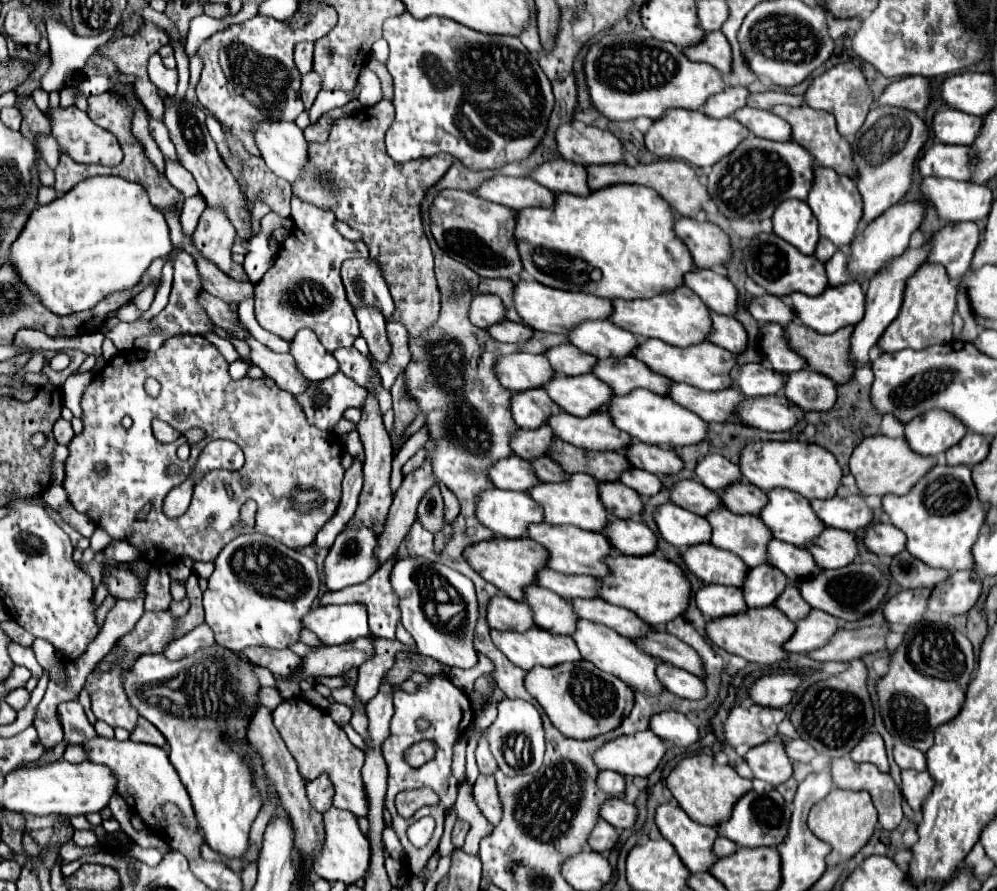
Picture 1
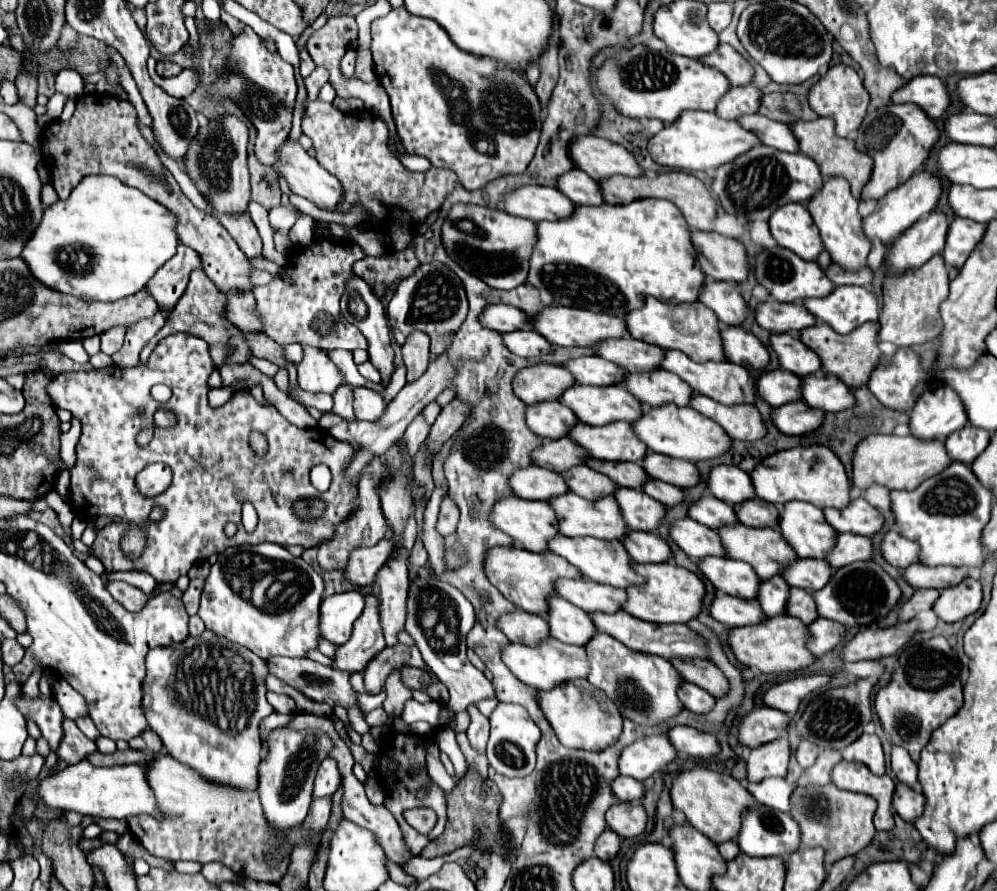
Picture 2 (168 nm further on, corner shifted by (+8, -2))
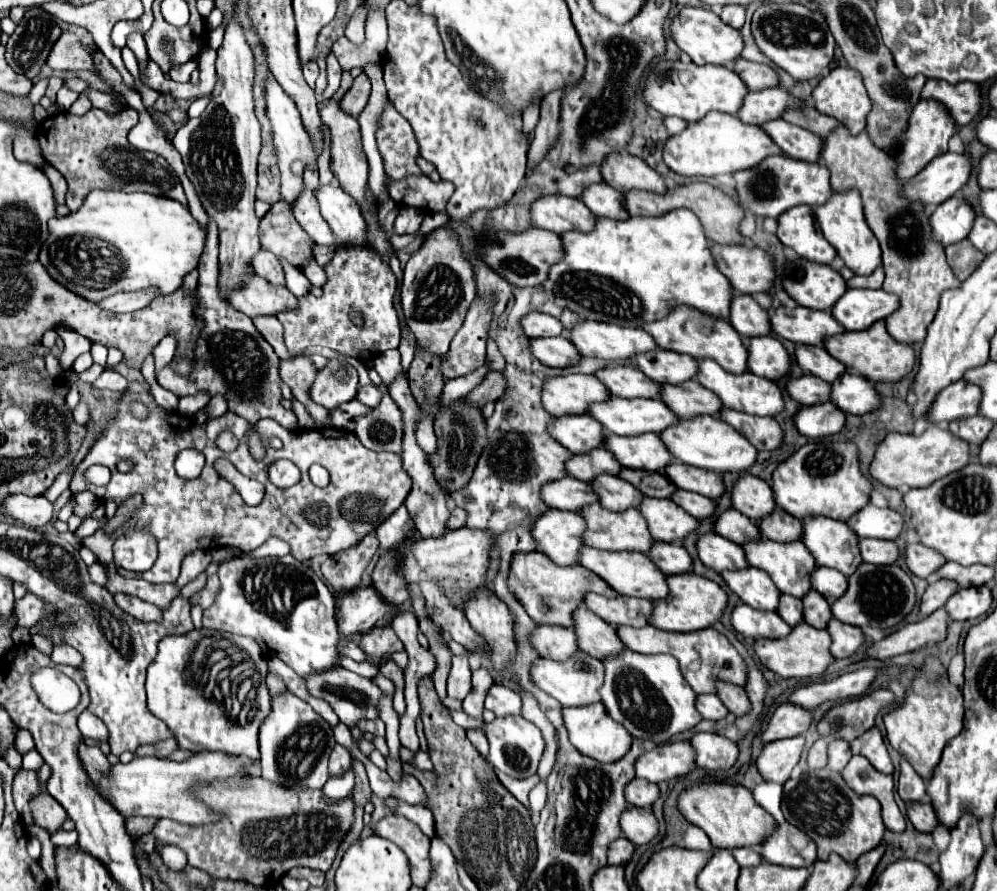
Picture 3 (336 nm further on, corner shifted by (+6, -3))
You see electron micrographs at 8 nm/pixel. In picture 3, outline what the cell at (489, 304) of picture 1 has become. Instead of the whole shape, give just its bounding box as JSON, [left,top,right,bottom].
[521,313,561,337]

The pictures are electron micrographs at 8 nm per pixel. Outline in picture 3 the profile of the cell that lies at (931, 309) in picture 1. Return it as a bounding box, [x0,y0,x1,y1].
[821,125,961,345]

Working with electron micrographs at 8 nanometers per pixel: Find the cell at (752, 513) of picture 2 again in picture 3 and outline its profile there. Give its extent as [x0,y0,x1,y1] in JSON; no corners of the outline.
[759,509,801,543]

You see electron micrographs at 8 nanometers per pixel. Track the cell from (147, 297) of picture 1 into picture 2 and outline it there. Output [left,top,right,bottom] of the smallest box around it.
[101,328,125,356]

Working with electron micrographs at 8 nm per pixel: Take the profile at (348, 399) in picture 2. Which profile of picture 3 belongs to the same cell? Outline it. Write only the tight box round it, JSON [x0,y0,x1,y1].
[355,385,381,407]

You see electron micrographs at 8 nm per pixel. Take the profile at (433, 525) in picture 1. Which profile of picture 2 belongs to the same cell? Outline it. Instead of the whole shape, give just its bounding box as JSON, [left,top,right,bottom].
[437,496,459,536]

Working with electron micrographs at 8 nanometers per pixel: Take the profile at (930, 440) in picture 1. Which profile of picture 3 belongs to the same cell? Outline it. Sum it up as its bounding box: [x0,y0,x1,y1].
[927,379,981,425]

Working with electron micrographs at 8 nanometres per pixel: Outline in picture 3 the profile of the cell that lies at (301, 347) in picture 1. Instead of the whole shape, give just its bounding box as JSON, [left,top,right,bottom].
[309,359,357,409]

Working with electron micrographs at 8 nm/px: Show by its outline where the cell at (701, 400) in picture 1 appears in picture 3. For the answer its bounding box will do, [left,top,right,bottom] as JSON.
[719,409,783,451]

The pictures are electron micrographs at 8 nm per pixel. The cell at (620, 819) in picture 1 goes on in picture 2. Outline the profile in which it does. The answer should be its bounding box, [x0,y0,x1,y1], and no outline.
[607,802,647,838]

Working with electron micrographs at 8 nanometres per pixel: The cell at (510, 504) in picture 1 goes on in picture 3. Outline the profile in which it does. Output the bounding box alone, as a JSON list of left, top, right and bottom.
[531,509,585,565]

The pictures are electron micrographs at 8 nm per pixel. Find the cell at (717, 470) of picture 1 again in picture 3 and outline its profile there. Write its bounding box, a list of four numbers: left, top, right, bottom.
[731,473,775,521]

